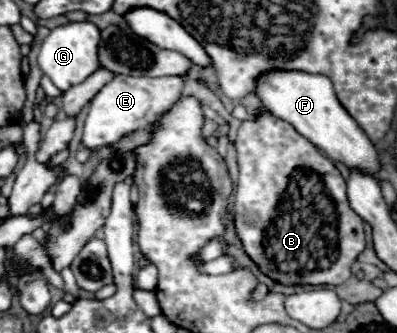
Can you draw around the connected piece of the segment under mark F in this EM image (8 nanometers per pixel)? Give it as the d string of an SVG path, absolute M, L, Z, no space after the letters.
M270 69L256 79L254 93L260 97L264 109L270 115L288 121L302 137L314 143L332 161L340 161L350 169L358 167L372 175L378 171L378 155L374 145L370 145L370 139L362 133L362 129L358 129L358 123L340 105L332 81L328 77L304 71Z

